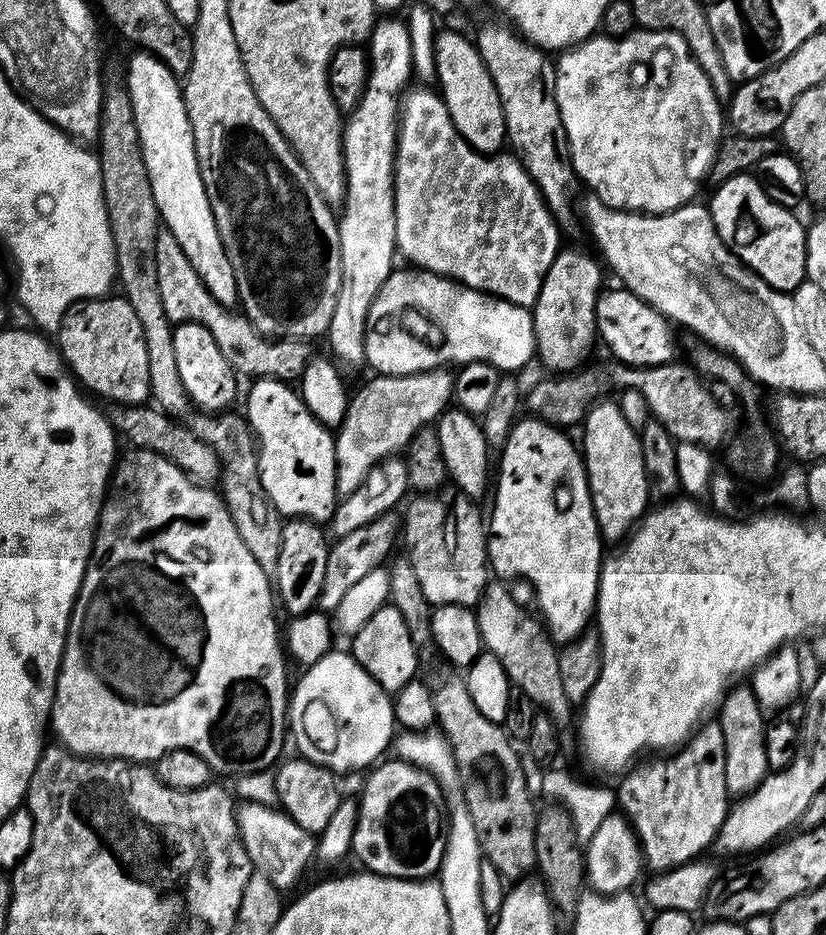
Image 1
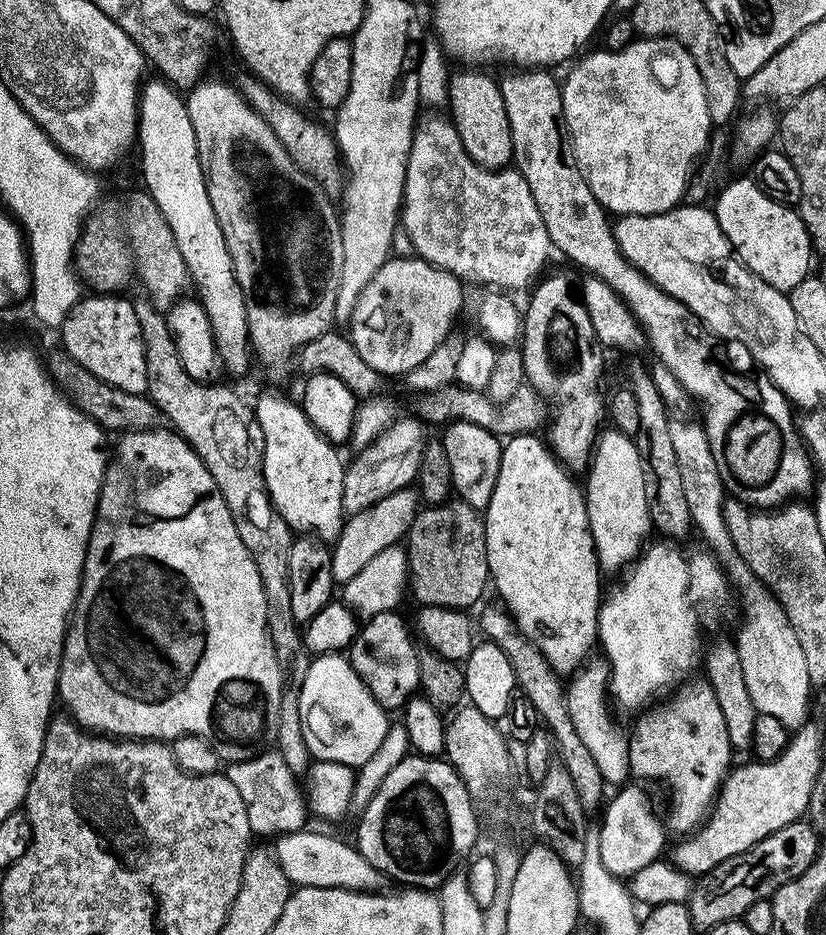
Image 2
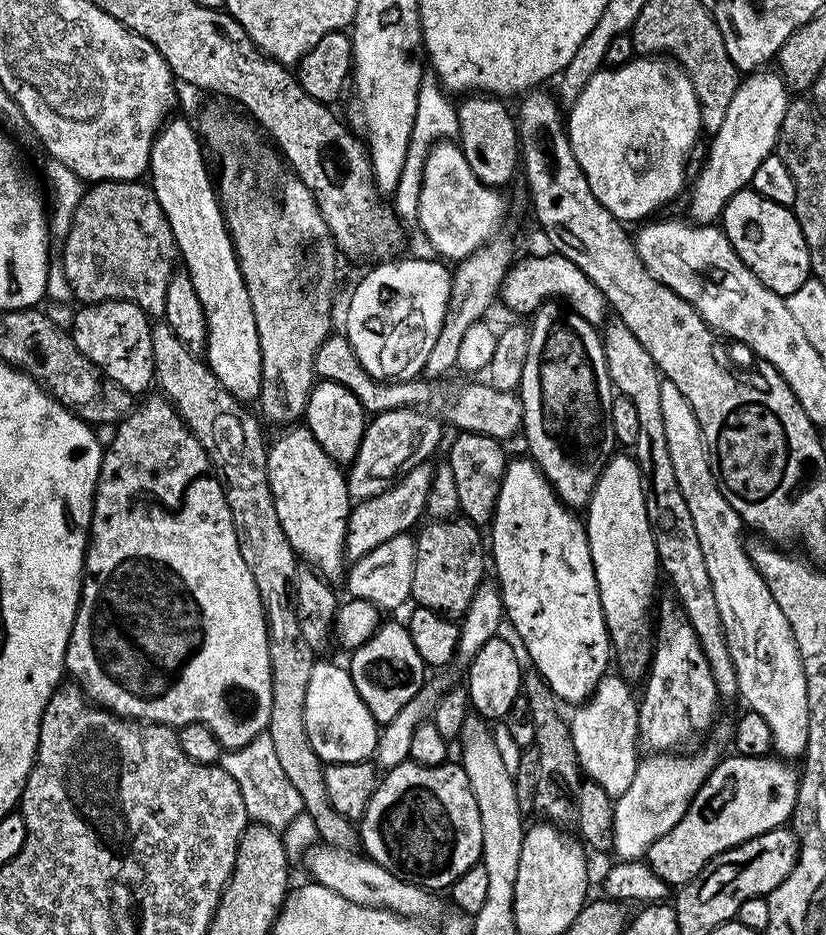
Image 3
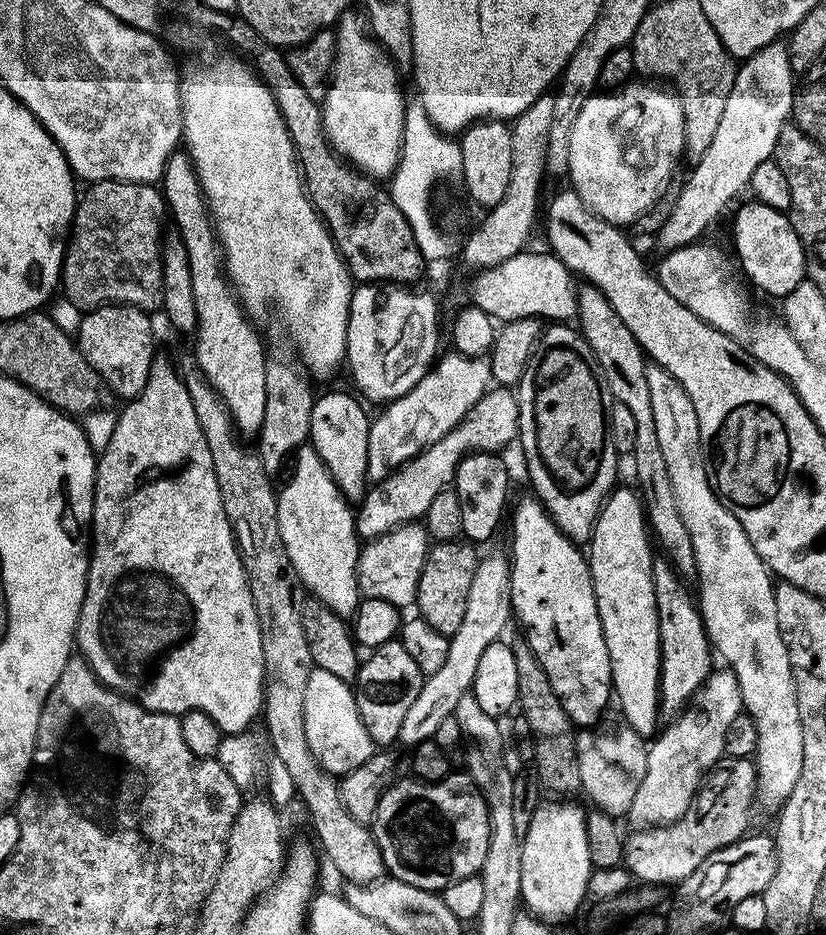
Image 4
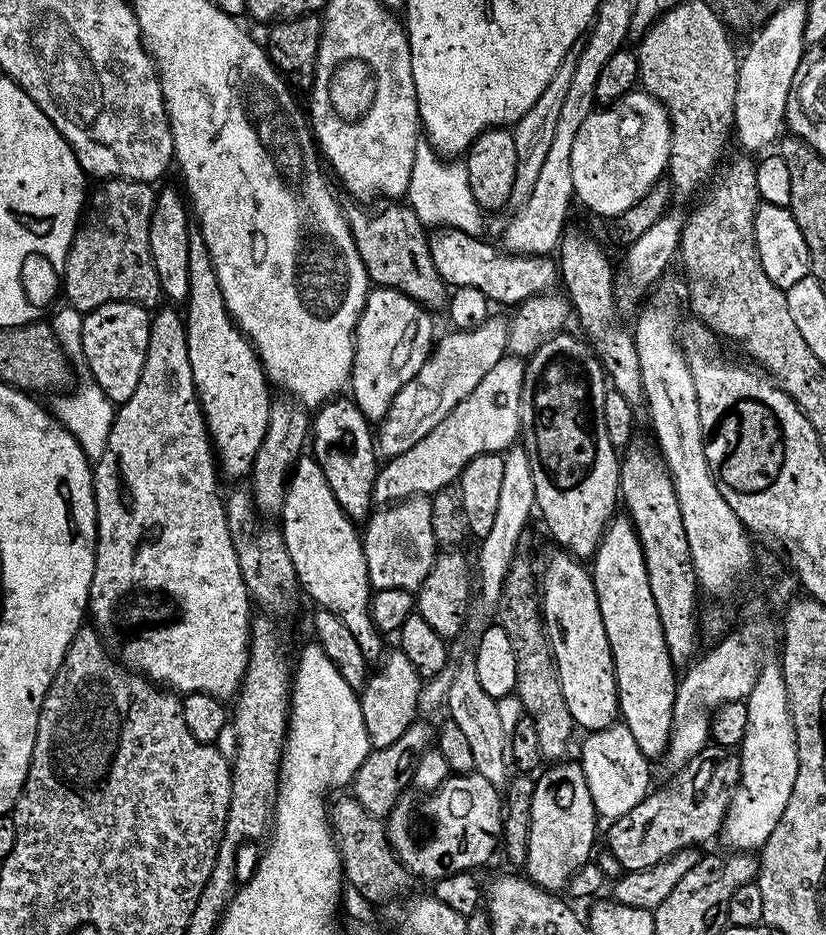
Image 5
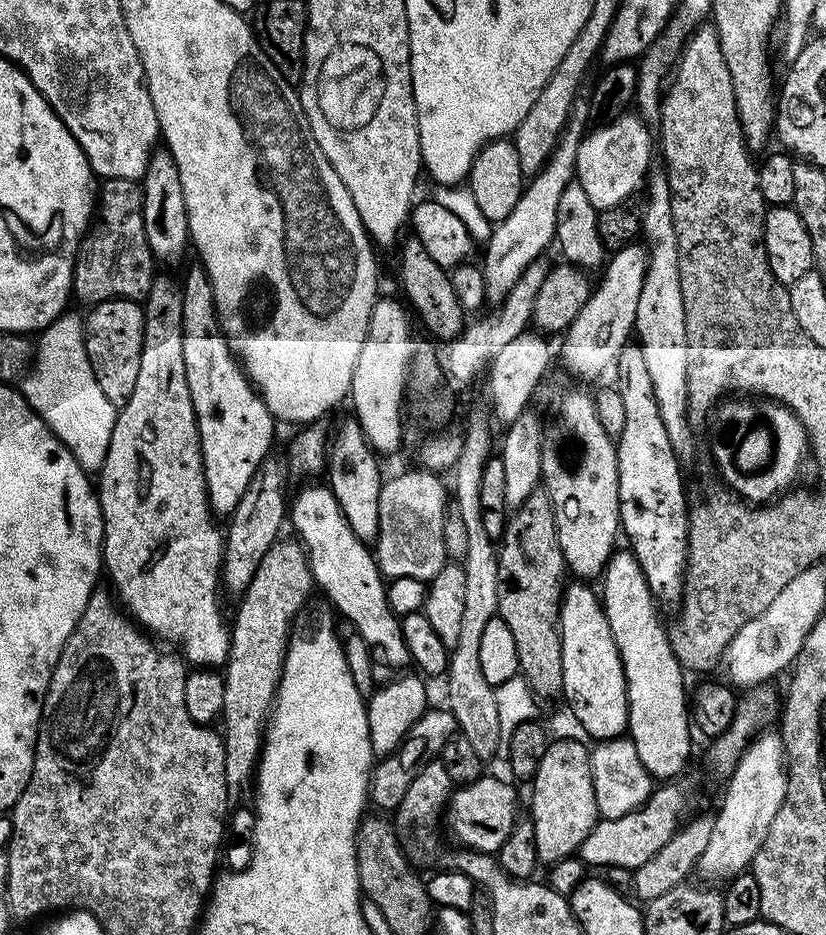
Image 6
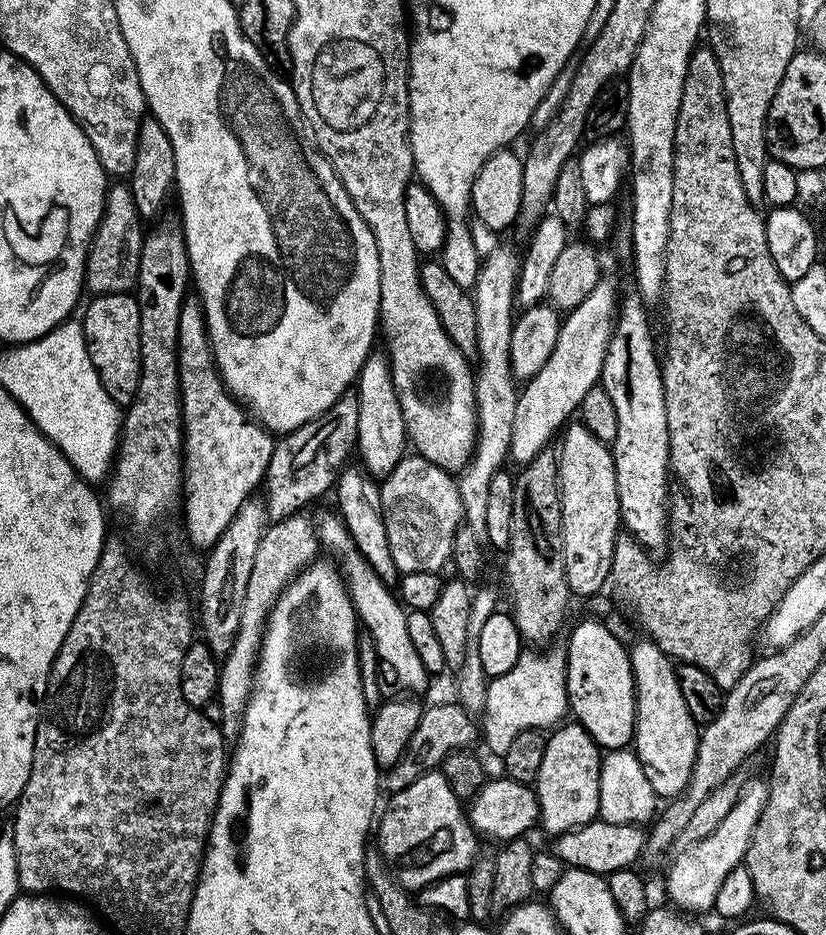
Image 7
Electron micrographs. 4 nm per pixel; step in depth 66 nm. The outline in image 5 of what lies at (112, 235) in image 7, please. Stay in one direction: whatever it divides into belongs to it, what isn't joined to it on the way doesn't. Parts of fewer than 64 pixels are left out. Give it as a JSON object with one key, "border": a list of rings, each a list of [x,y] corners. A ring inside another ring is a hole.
{"border":[[[108,178],[96,189],[91,189],[86,207],[80,217],[80,224],[66,254],[62,277],[62,296],[67,303],[79,312],[92,312],[106,302],[130,302],[140,304],[149,310],[161,303],[162,293],[158,270],[154,270],[154,258],[150,258],[150,222],[156,205],[157,189],[142,180],[122,180]]]}

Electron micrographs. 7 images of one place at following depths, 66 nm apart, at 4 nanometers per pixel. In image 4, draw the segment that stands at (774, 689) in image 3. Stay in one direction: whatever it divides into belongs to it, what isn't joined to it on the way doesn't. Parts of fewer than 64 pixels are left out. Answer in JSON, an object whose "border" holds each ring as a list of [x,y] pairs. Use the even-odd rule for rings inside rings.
{"border":[[[649,367],[648,385],[650,406],[654,406],[654,428],[658,434],[658,443],[662,445],[662,455],[666,458],[670,482],[674,486],[674,498],[678,502],[682,522],[686,522],[686,530],[690,530],[690,542],[694,542],[695,577],[700,580],[698,607],[704,618],[704,628],[713,649],[719,655],[721,652],[732,663],[729,664],[731,671],[736,673],[740,682],[738,694],[744,699],[743,711],[756,719],[758,742],[754,763],[759,803],[780,806],[788,799],[790,790],[794,790],[798,774],[802,774],[802,718],[798,716],[798,694],[786,642],[778,626],[774,576],[764,559],[754,550],[754,546],[750,546],[750,538],[746,538],[746,530],[742,530],[732,509],[716,495],[704,453],[700,450],[698,414],[694,414],[694,402],[679,381],[662,367]]]}

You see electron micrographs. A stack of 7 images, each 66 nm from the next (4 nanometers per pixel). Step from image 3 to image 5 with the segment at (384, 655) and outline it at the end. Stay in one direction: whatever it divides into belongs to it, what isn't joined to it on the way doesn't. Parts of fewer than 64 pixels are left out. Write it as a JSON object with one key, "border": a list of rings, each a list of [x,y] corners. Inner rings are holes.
{"border":[[[398,650],[389,651],[379,661],[378,667],[380,669],[377,672],[375,669],[363,688],[359,689],[358,699],[369,745],[372,748],[385,748],[402,738],[402,734],[406,734],[411,724],[417,723],[422,681],[418,670],[414,670],[410,663],[410,658],[406,658],[406,654]]]}

